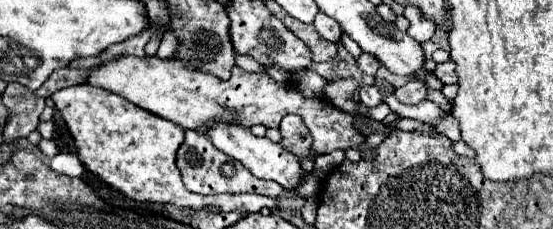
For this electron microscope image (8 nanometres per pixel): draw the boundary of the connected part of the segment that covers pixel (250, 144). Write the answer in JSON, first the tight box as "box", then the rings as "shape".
{"box":[203,123,305,191],"shape":[[[217,123],[215,127],[207,129],[203,135],[209,137],[213,141],[213,145],[217,149],[221,149],[225,155],[243,163],[259,179],[275,181],[283,189],[291,189],[291,191],[303,183],[305,171],[301,169],[299,159],[291,151],[287,151],[281,145],[269,141],[267,137],[255,137],[255,135],[251,135],[249,129],[239,129],[239,125],[225,125],[225,123]]]}

